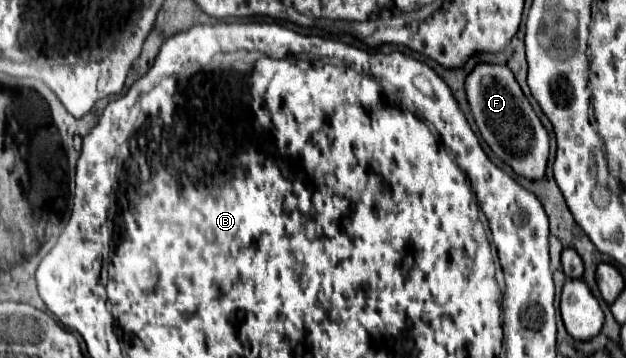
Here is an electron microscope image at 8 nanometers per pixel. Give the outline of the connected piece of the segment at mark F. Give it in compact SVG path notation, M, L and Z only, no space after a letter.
M478 65L466 79L466 95L476 125L492 153L510 165L516 175L532 181L542 179L548 163L550 137L510 69L502 65Z

